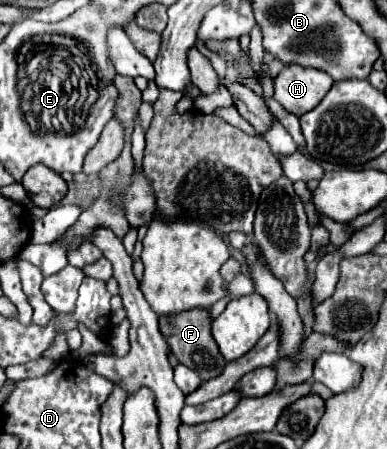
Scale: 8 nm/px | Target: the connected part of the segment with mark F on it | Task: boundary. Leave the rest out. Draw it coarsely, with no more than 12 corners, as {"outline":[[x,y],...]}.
{"outline":[[207,310],[159,318],[177,362],[201,380],[227,362],[211,336]]}

